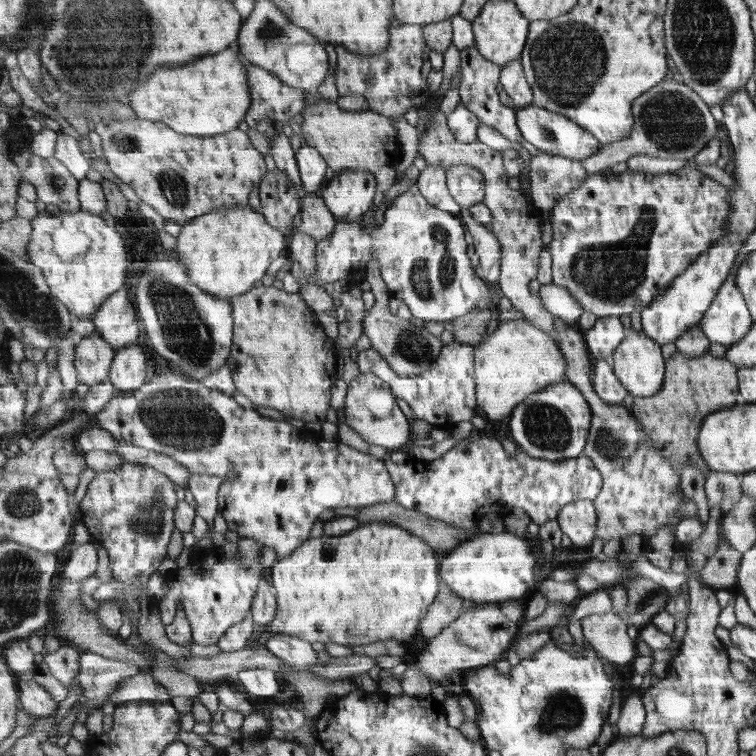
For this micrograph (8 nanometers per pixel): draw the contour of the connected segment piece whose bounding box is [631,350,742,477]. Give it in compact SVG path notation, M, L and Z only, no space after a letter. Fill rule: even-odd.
M677 350L666 360L666 378L661 392L649 398L634 398L631 410L635 418L643 424L655 449L661 450L677 472L685 466L697 466L705 477L711 472L711 467L703 460L697 438L709 414L742 402L738 370L725 357L714 358L709 351L703 356L691 357Z

